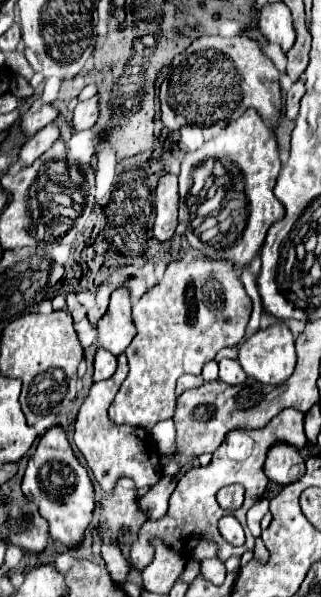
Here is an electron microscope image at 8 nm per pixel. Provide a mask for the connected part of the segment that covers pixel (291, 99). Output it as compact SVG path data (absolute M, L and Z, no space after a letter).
M299 78L297 82L293 82L293 86L289 88L287 96L285 96L285 104L287 104L287 118L295 120L297 112L299 112L299 100L305 94L305 82L303 78Z

